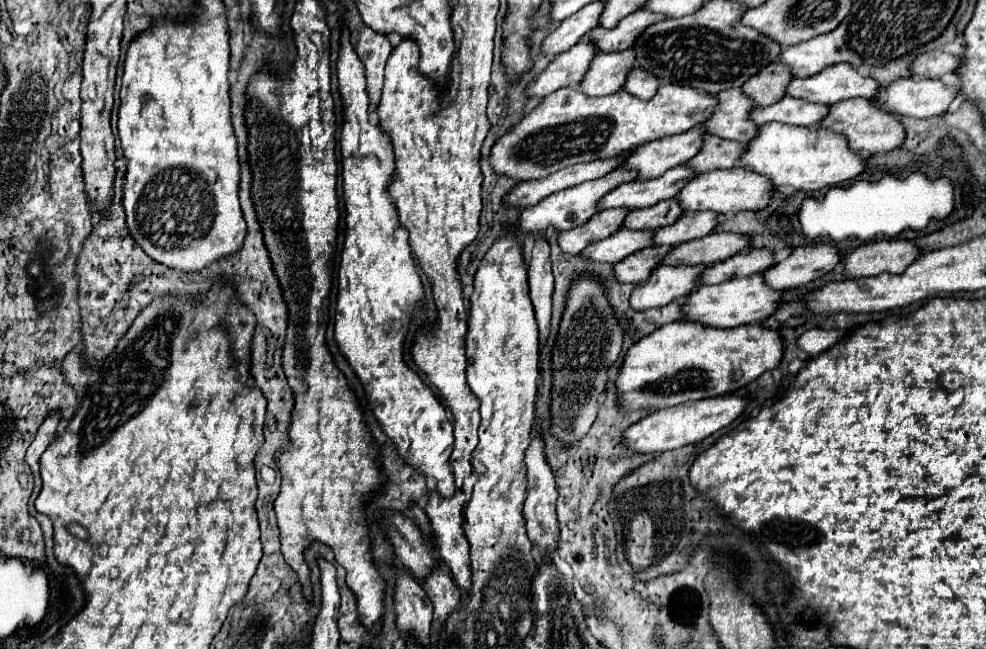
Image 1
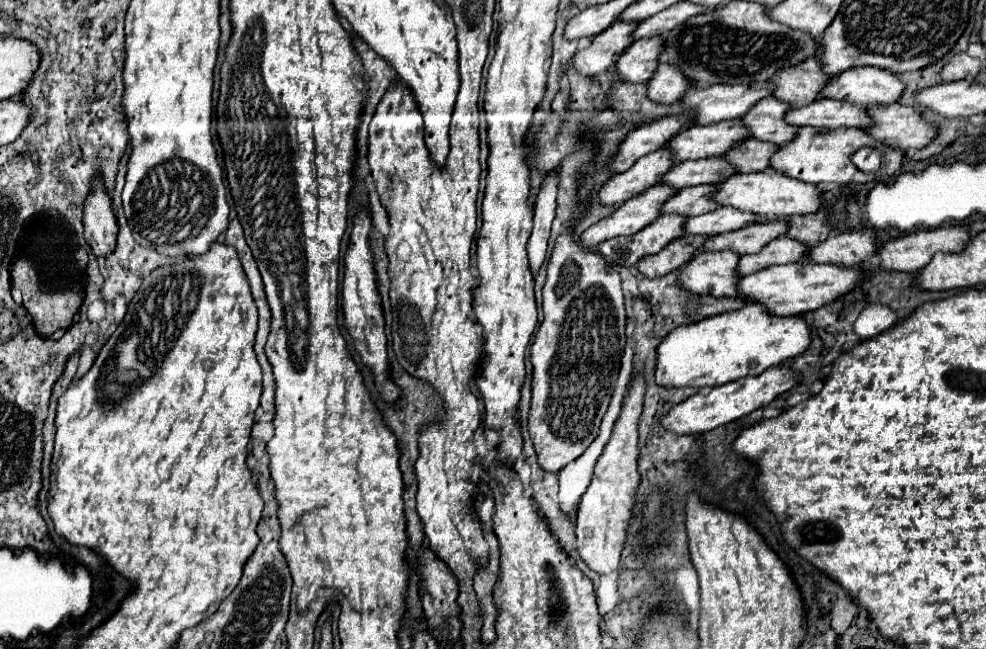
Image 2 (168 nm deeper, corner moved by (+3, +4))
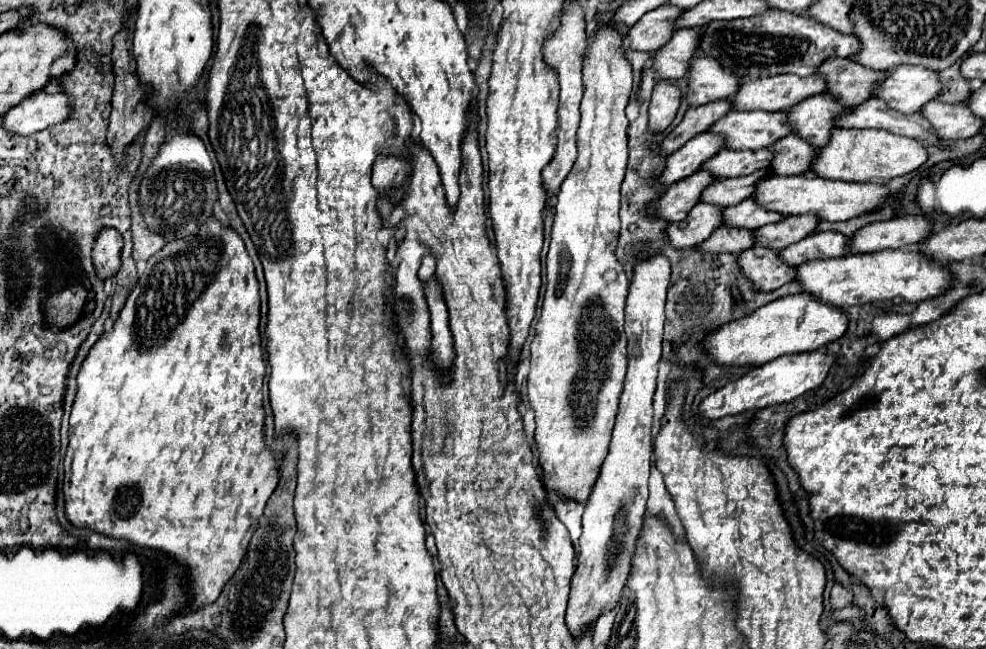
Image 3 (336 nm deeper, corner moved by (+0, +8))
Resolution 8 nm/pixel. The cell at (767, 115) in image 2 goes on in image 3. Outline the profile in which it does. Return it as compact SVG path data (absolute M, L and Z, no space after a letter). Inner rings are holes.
M815 94L785 110L785 120L795 136L803 138L813 148L821 148L827 144L827 136L835 126L831 124L831 116L835 116L839 108L841 104L835 102L833 96Z

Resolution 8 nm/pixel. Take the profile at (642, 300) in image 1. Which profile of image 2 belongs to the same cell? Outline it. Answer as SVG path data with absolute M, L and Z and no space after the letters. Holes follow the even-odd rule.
M700 252L698 256L694 256L680 274L680 286L698 292L698 294L708 294L708 296L728 296L728 298L736 298L736 280L740 280L740 276L736 276L736 264L740 260L740 254L736 252Z

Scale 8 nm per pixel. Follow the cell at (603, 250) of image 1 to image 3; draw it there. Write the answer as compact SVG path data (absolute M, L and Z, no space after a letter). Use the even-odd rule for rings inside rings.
M699 202L683 222L671 222L665 228L665 236L673 248L693 248L711 236L717 226L721 226L721 208Z

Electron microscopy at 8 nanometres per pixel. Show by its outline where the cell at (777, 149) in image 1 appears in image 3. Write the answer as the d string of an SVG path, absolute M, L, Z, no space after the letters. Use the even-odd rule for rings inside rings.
M833 128L829 142L817 150L811 160L811 172L821 178L845 182L887 182L919 168L927 160L927 150L911 138L897 136L885 130L845 130Z

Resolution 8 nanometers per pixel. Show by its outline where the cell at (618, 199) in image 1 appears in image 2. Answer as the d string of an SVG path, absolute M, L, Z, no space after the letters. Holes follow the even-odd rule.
M704 158L704 160L688 160L684 164L674 164L672 170L664 176L664 184L674 186L676 190L698 186L698 184L716 184L716 180L724 180L724 176L734 176L736 168L728 164L724 158Z

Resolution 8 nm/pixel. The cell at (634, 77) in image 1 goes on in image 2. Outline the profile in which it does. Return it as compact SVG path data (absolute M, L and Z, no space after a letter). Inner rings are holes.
M660 64L654 78L648 82L648 96L656 102L676 104L692 84L694 82L688 80L688 76L684 76L684 72L674 64Z

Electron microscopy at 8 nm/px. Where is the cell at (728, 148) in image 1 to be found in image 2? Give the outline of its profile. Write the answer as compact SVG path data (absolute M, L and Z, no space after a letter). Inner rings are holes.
M750 138L738 144L736 148L732 148L724 158L740 172L764 172L770 168L768 160L772 158L772 152L776 152L776 148L780 146Z

